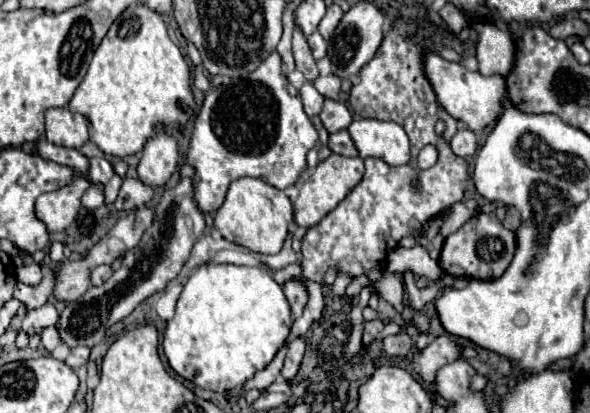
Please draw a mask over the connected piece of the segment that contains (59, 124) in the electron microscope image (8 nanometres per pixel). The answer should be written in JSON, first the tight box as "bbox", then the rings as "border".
{"bbox":[45,108,89,150],"border":[[[49,108],[45,112],[45,126],[47,126],[47,140],[79,150],[89,139],[86,118],[79,113],[73,113],[69,108]]]}

